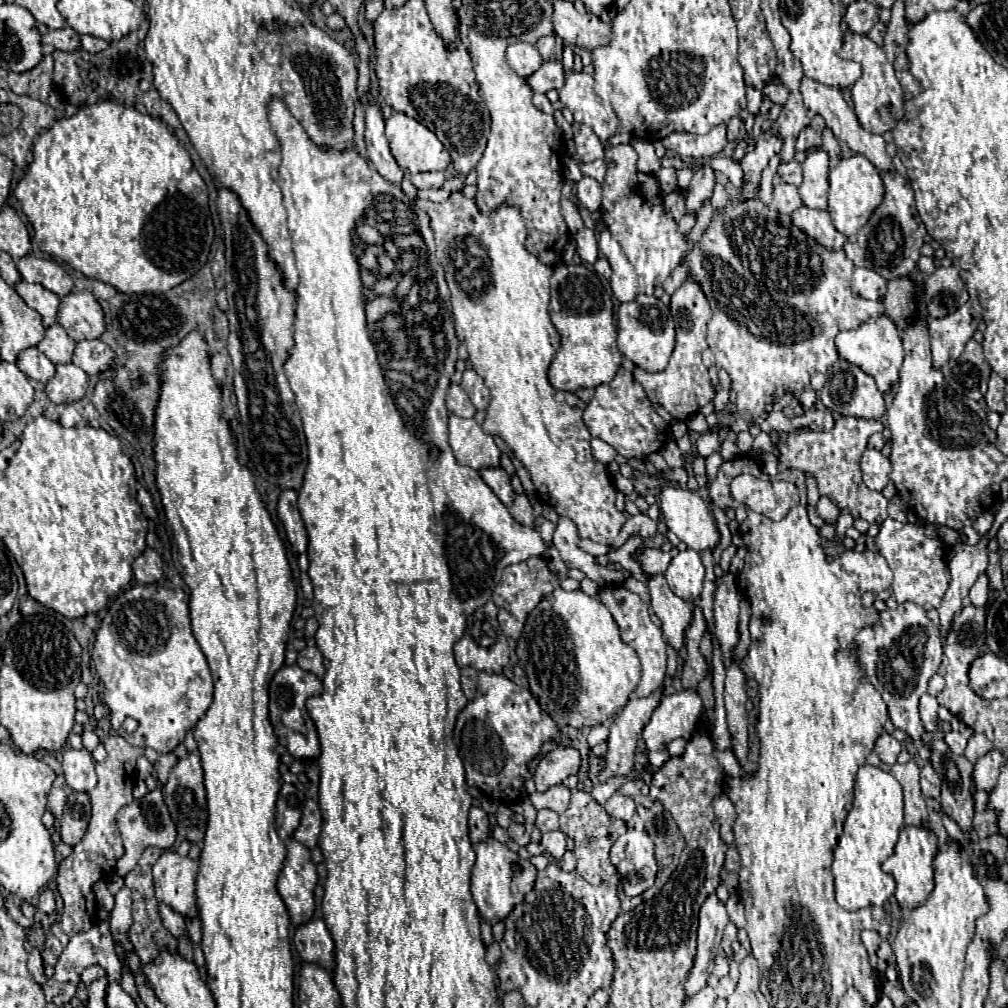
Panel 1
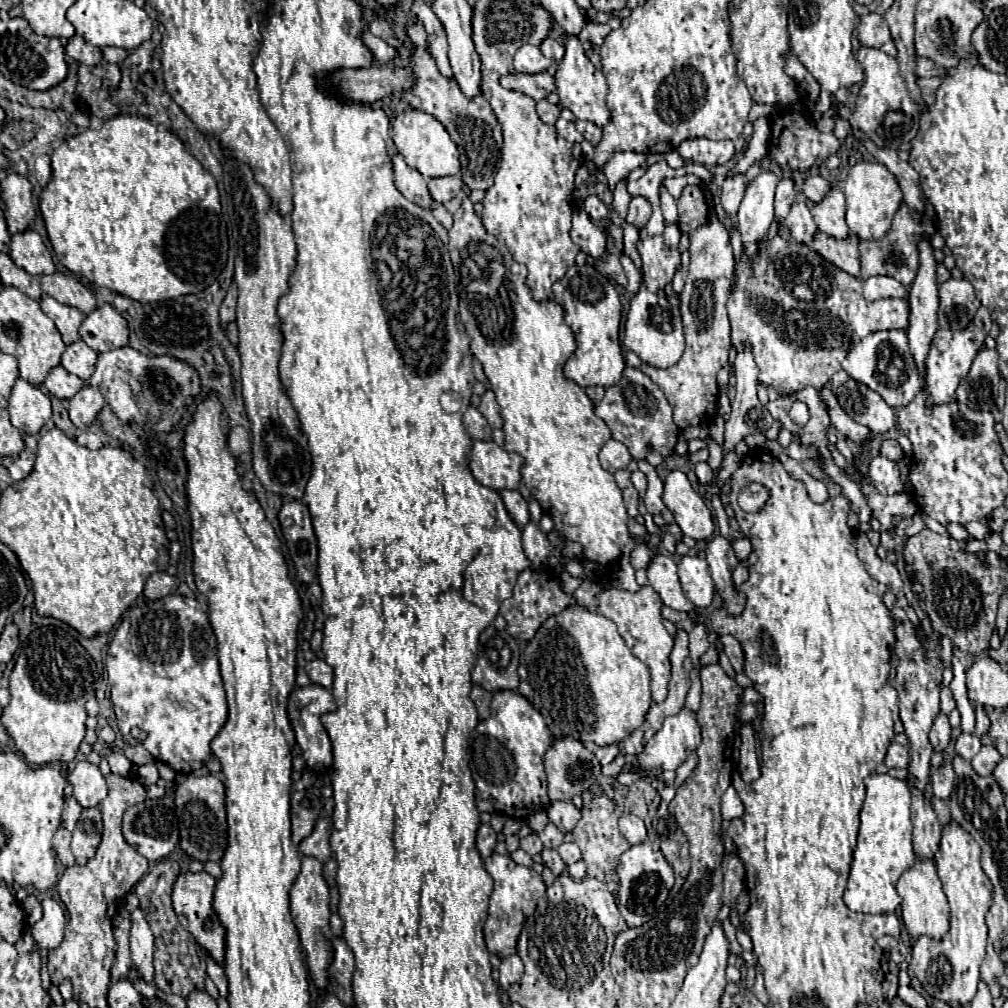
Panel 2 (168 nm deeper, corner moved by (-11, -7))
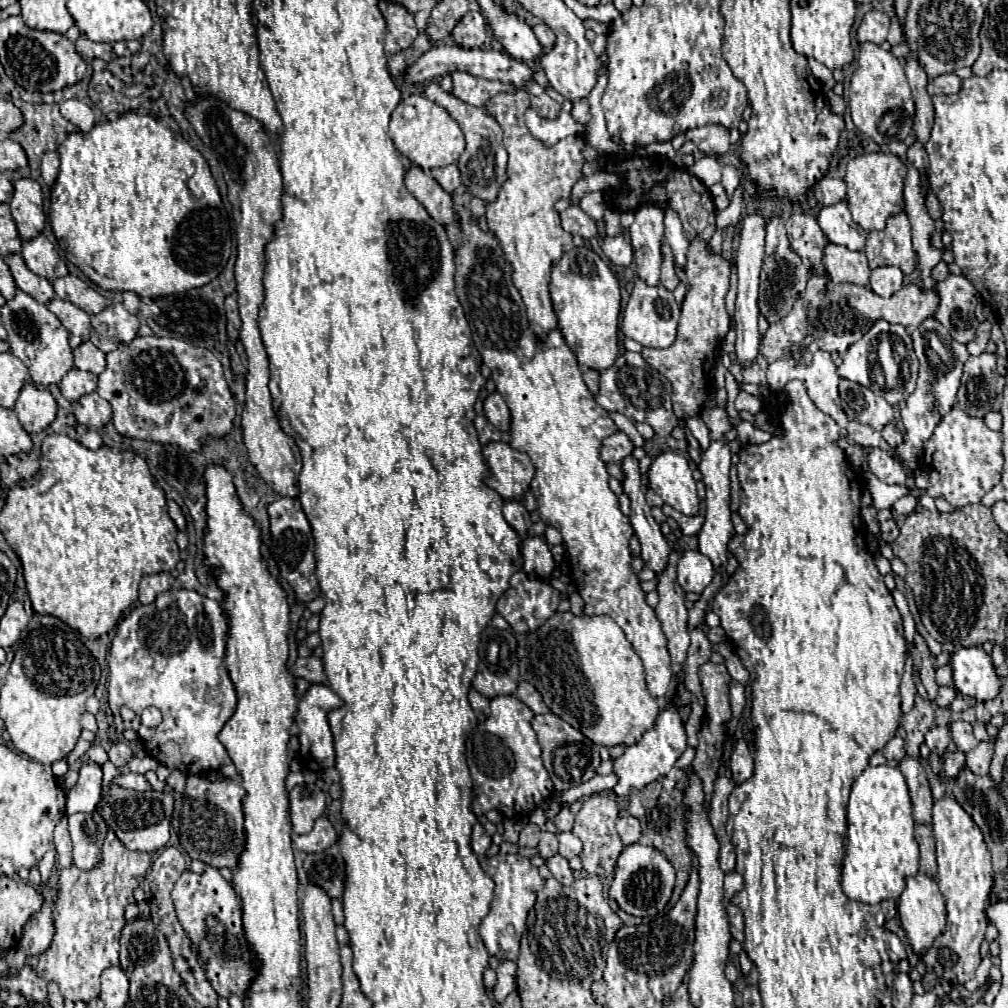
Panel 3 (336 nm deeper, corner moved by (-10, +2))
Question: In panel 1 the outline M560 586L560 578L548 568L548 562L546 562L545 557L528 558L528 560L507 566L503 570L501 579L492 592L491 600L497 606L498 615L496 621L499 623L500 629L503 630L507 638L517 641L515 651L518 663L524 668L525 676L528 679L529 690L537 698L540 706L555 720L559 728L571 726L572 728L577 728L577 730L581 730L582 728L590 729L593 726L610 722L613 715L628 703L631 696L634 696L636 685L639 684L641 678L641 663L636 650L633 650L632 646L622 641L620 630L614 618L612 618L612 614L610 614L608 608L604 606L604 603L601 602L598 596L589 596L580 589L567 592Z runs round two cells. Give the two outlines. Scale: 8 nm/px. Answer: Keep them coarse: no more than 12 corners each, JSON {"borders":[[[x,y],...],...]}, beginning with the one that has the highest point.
{"borders":[[[545,557],[507,566],[491,596],[504,635],[519,640],[560,586]],[[558,587],[515,648],[559,728],[610,722],[638,653],[598,596]]]}

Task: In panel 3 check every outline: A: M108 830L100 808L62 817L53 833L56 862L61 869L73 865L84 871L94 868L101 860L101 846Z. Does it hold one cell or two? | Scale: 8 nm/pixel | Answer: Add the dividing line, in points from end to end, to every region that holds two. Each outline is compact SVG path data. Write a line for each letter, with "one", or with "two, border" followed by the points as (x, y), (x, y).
A: two, border (67, 816), (67, 830), (72, 844), (73, 864)

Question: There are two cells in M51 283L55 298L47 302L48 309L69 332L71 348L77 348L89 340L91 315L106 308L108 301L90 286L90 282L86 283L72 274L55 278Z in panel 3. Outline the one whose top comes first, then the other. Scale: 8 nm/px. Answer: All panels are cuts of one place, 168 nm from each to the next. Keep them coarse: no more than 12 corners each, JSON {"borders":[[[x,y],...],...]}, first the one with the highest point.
{"borders":[[[78,276],[51,280],[55,297],[89,315],[106,308],[107,299]],[[58,297],[47,306],[69,332],[71,348],[89,340],[91,315]]]}

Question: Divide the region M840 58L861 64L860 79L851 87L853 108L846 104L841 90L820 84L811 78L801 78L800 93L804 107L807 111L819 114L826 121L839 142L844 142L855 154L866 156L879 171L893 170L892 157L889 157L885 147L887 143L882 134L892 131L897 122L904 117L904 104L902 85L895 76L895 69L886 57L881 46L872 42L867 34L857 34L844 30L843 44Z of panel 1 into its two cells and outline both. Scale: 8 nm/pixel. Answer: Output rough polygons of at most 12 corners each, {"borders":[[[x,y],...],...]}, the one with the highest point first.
{"borders":[[[846,29],[839,55],[861,64],[851,87],[857,119],[881,135],[905,98],[884,49]],[[801,78],[807,111],[879,171],[893,170],[883,136],[864,130],[841,90]]]}

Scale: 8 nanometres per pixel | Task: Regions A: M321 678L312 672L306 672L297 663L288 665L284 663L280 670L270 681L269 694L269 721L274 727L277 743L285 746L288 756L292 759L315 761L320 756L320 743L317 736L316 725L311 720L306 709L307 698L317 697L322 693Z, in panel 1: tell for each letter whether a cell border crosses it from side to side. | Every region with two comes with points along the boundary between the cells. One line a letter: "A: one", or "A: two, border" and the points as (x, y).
A: one

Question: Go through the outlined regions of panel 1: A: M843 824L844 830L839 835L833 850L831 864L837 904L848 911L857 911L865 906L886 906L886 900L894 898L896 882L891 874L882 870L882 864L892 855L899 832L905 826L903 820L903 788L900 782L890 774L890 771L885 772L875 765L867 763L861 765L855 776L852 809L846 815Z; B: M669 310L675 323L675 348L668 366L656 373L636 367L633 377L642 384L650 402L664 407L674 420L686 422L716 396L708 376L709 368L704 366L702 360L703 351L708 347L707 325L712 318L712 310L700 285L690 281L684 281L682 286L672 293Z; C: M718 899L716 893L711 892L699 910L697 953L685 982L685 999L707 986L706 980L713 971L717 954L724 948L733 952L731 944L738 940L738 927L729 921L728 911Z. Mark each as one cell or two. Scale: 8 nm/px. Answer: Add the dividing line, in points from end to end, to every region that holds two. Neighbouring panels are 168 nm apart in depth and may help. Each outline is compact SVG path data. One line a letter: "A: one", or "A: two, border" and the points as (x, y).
A: one
B: one
C: two, border (729, 921), (724, 926), (721, 934), (722, 937), (719, 942), (721, 951)

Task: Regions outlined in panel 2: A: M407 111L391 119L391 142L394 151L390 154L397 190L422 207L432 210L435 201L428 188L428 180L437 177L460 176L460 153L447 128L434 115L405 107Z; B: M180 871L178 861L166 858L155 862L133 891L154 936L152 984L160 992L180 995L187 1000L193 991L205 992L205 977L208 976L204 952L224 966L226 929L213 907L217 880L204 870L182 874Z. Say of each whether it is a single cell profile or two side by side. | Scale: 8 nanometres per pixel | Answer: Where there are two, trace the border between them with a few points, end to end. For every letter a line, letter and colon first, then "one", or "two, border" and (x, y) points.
A: two, border (394, 151), (397, 151), (410, 166), (427, 180)
B: two, border (180, 873), (172, 886), (171, 904), (178, 922), (196, 940), (203, 952)

